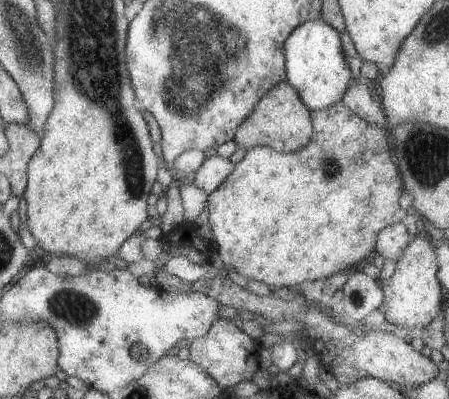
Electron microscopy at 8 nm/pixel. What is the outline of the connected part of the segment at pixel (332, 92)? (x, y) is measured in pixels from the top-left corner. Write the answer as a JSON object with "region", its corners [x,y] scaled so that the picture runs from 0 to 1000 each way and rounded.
{"region":[[[717,48],[670,60],[637,103],[635,138],[639,203],[666,231],[693,278],[733,273],[766,256],[786,198],[759,80],[751,70]]]}

